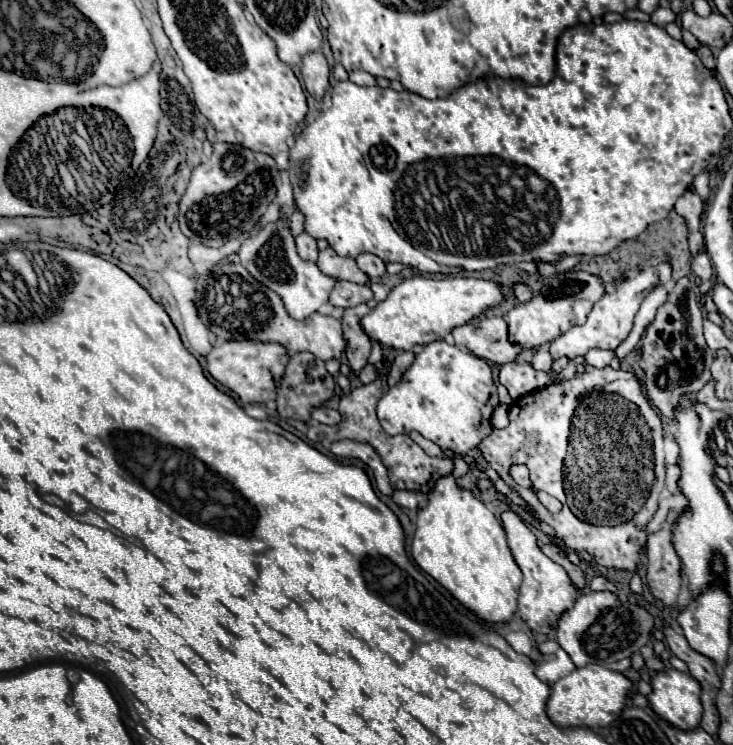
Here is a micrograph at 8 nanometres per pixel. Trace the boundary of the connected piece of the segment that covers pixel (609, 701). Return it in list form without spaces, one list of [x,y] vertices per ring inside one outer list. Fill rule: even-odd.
[[[586,664],[584,668],[576,668],[568,676],[552,684],[546,712],[548,718],[560,728],[570,728],[570,726],[600,728],[610,724],[622,712],[630,688],[632,682],[624,674],[608,670],[598,664]]]

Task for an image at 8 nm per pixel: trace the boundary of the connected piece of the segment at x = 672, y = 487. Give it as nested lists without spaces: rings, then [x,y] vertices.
[[[668,464],[666,488],[668,488],[670,492],[678,492],[678,480],[680,480],[680,466],[678,466],[678,464]]]

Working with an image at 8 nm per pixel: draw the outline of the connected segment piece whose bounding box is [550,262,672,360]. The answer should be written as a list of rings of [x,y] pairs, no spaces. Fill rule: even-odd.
[[[658,262],[656,266],[652,266],[650,270],[640,270],[634,278],[626,278],[616,292],[606,294],[602,300],[598,300],[592,308],[592,312],[588,314],[588,320],[584,326],[574,326],[570,328],[566,334],[562,334],[560,338],[556,338],[550,344],[550,352],[552,356],[558,360],[562,356],[574,358],[574,356],[584,356],[590,348],[600,348],[600,350],[616,350],[630,334],[632,330],[632,322],[634,322],[634,314],[638,312],[642,300],[650,294],[650,290],[658,284],[668,284],[670,282],[670,274],[672,268],[668,262]]]

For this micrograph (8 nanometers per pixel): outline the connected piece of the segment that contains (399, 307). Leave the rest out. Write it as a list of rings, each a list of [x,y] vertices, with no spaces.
[[[412,276],[390,290],[388,298],[380,302],[368,316],[364,316],[364,330],[372,340],[396,350],[412,350],[416,344],[430,344],[442,340],[456,326],[468,324],[484,310],[502,302],[502,288],[494,280],[482,278],[424,278]]]

